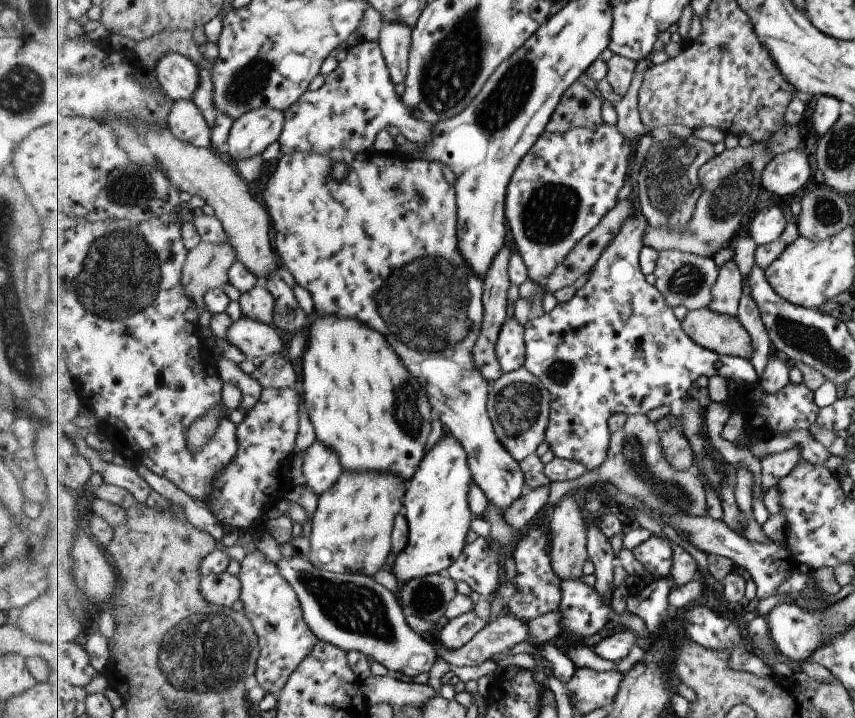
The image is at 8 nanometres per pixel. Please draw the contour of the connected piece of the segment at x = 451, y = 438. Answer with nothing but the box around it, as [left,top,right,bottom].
[391,432,474,582]

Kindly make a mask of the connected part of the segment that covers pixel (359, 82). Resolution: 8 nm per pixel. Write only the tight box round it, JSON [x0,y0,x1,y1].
[278,39,435,154]

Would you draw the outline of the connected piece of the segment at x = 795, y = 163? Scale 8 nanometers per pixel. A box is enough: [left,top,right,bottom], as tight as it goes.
[762,150,811,197]

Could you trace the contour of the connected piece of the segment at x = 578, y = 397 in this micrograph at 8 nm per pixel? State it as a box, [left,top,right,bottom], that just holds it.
[524,133,760,470]

